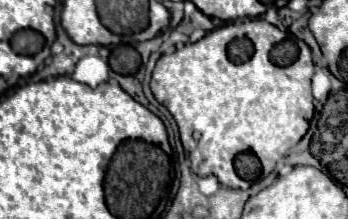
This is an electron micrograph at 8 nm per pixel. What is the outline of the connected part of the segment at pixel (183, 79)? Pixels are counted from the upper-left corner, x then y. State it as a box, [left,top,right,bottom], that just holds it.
[151,20,315,190]

